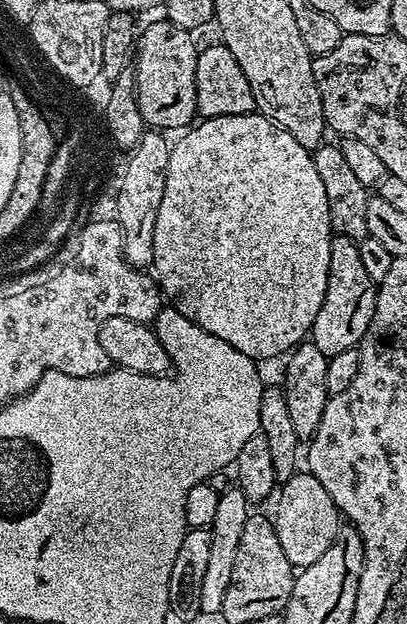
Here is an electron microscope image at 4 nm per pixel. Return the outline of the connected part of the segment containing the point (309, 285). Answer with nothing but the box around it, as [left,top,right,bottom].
[151,112,333,360]

